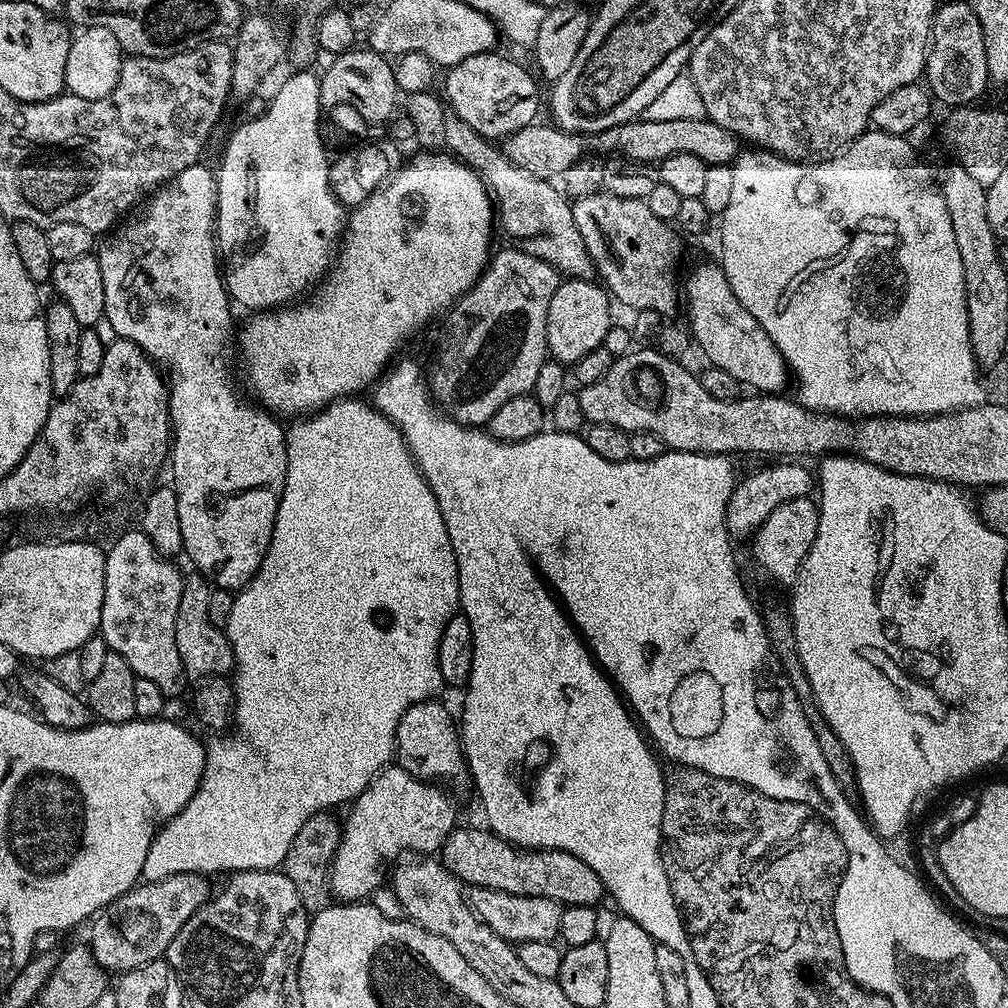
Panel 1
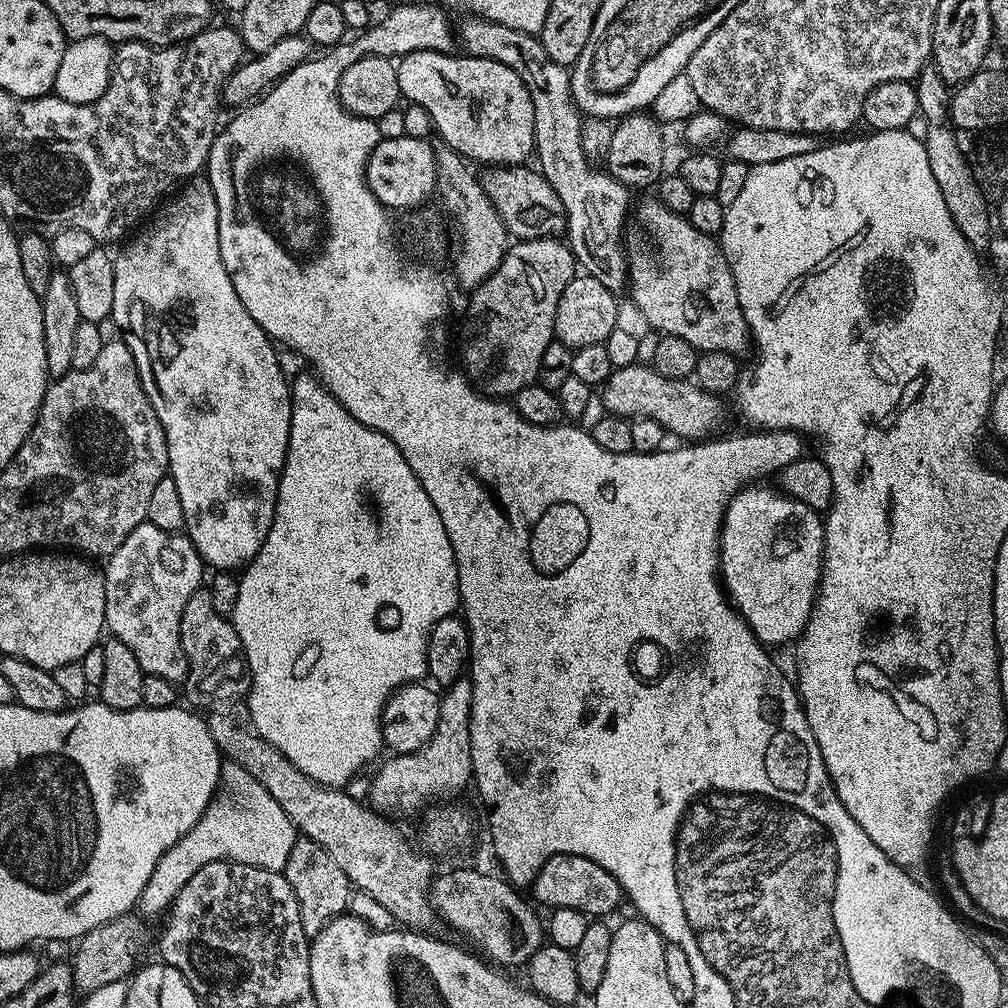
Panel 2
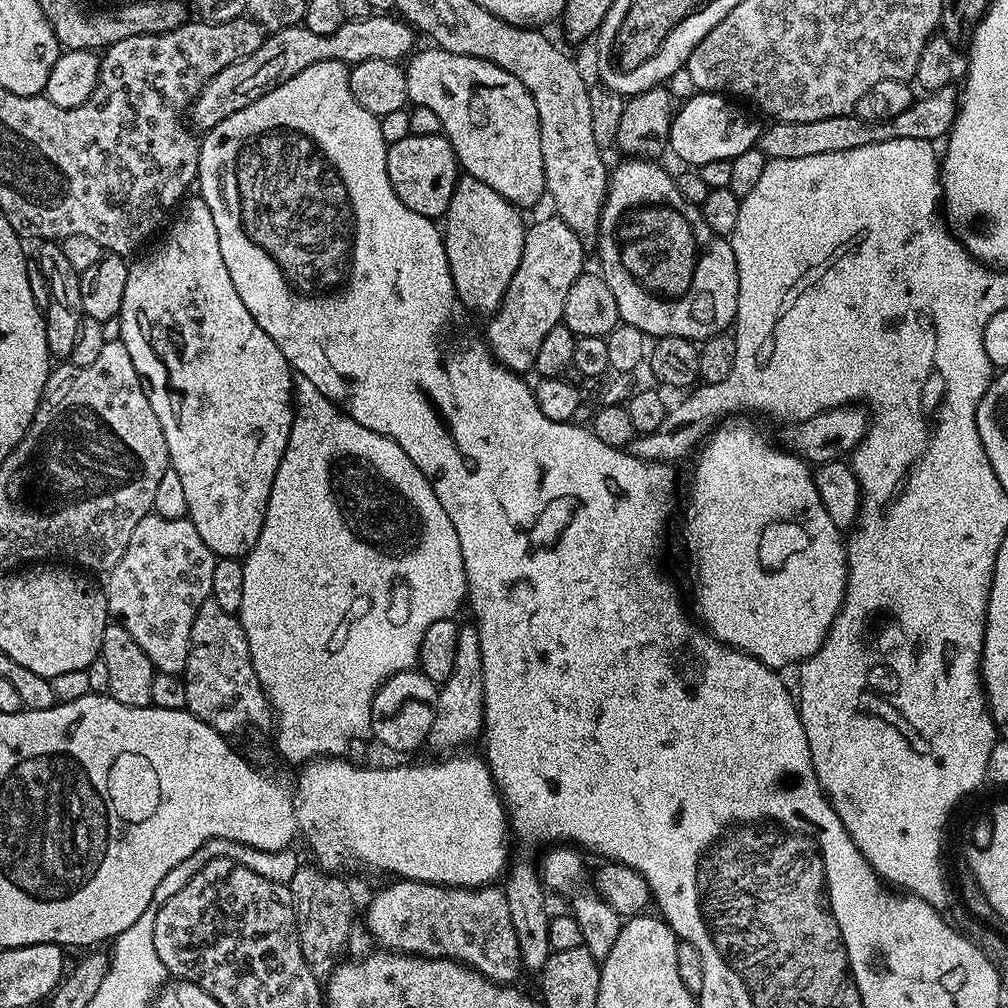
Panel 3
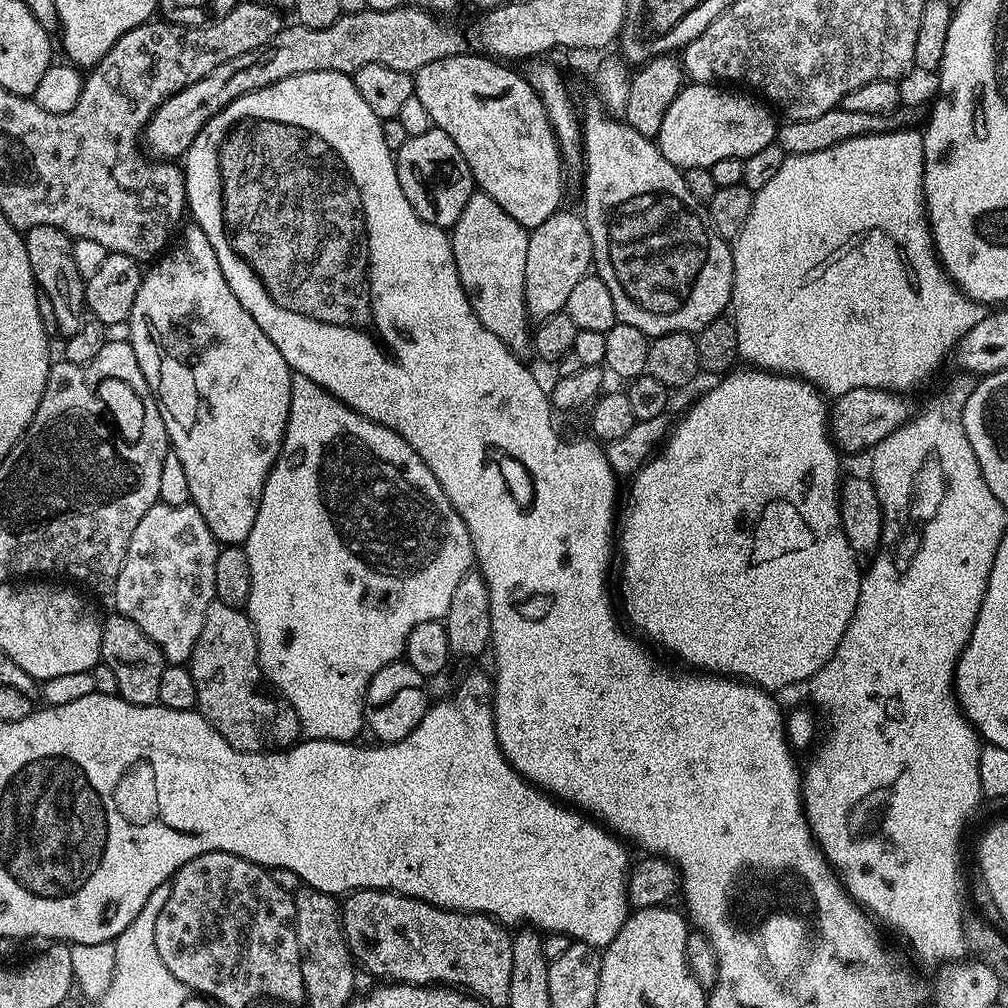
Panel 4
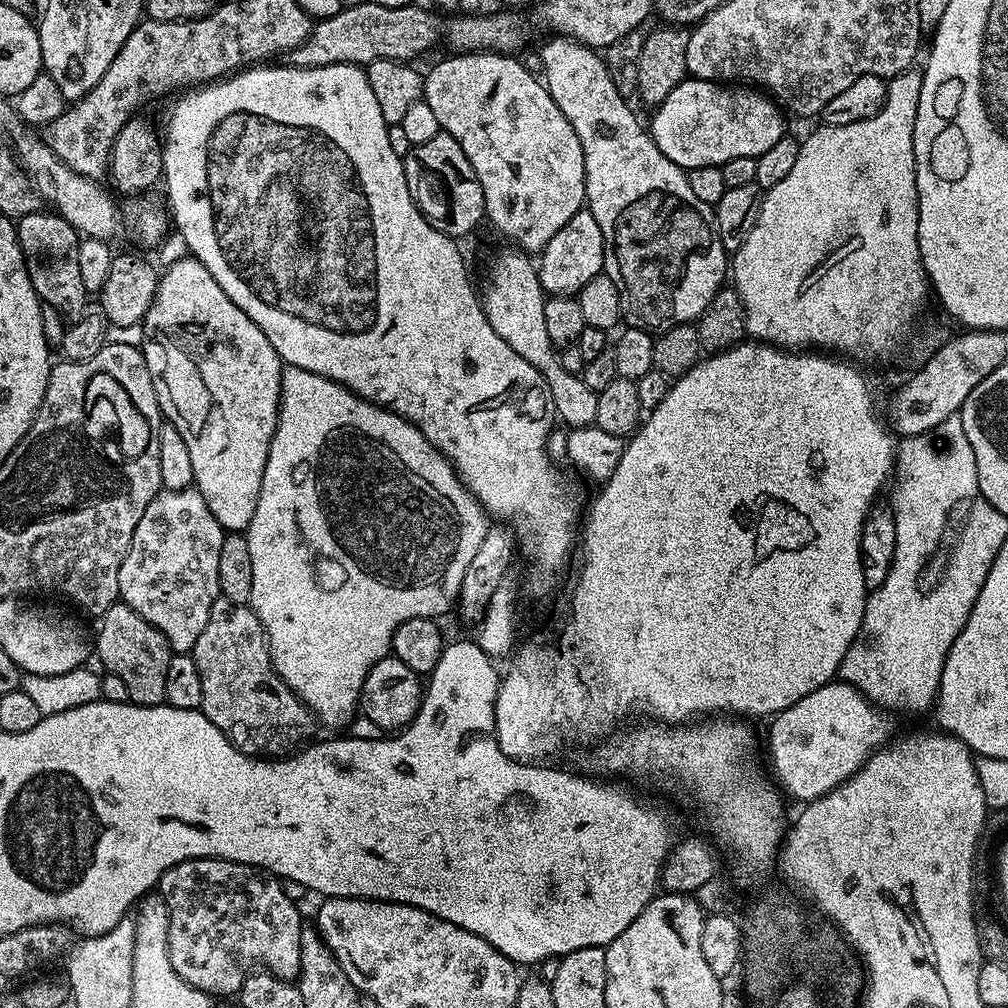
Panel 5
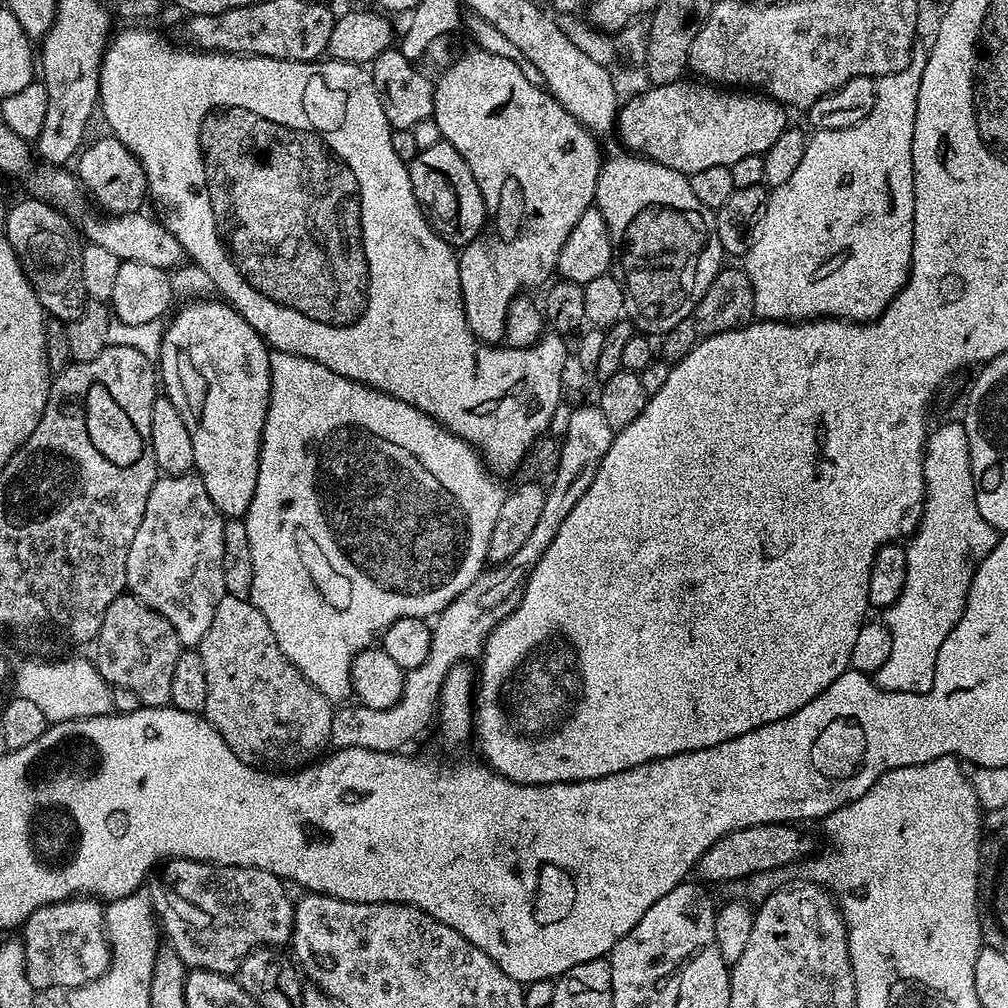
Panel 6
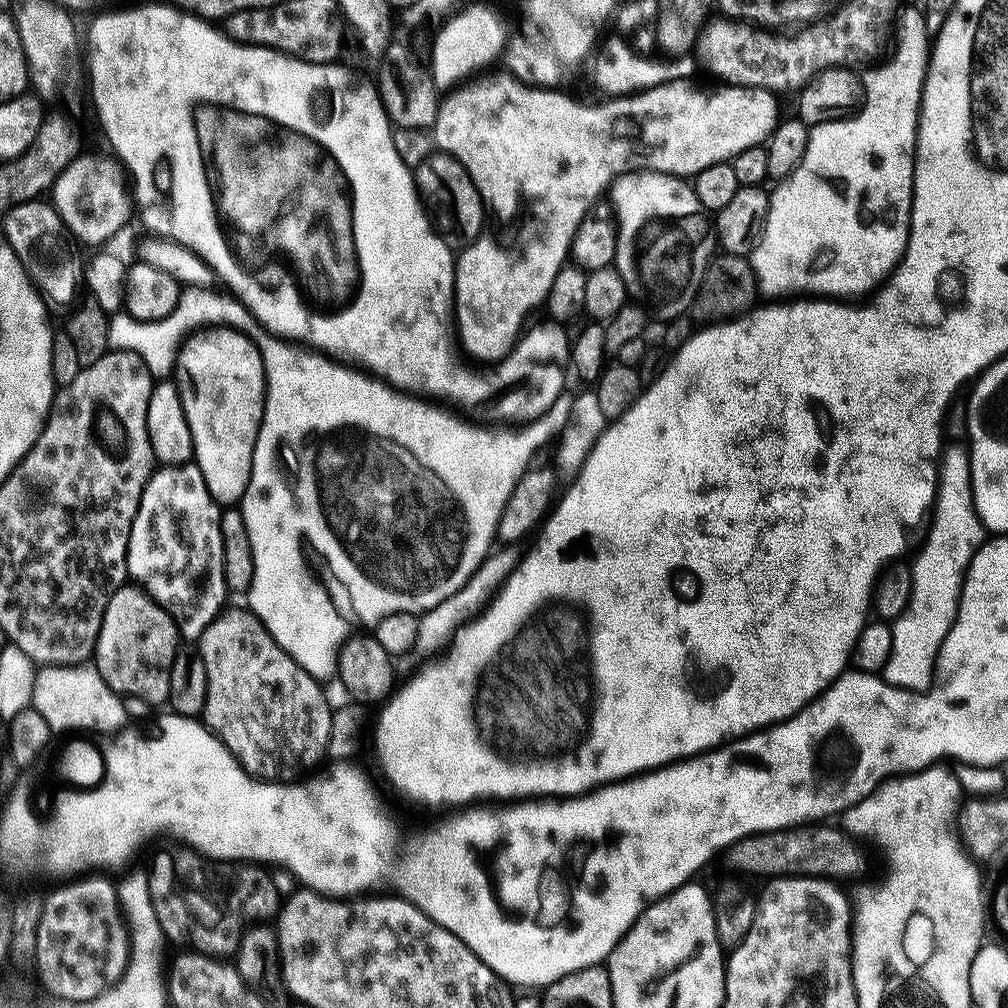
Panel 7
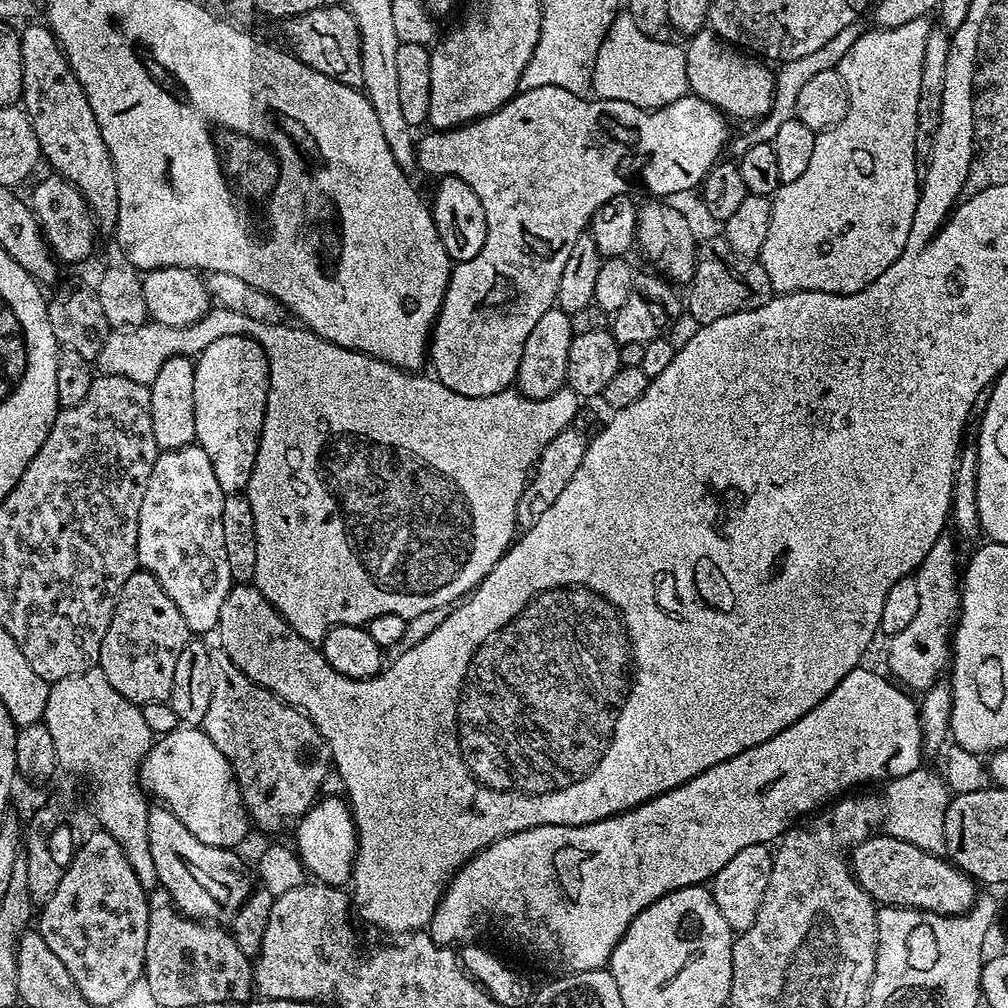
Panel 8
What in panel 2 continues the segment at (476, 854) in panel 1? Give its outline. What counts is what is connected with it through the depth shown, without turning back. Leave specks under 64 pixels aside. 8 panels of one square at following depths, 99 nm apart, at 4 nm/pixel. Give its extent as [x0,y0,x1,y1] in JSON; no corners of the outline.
[530,854,625,918]

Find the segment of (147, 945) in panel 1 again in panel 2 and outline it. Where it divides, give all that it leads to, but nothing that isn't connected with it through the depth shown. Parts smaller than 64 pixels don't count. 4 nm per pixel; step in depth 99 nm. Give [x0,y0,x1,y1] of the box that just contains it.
[70,914,145,994]

